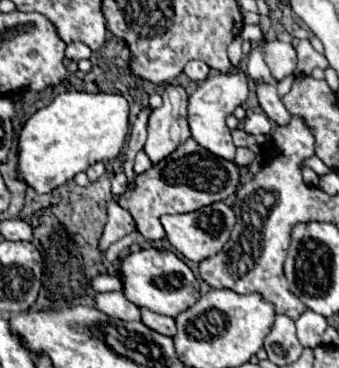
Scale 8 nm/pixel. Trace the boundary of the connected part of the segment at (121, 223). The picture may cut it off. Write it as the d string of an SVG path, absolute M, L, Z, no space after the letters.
M112 202L108 206L108 224L100 238L100 250L106 250L110 244L114 244L116 240L120 240L132 230L136 230L132 216L124 208L120 208L116 202Z

